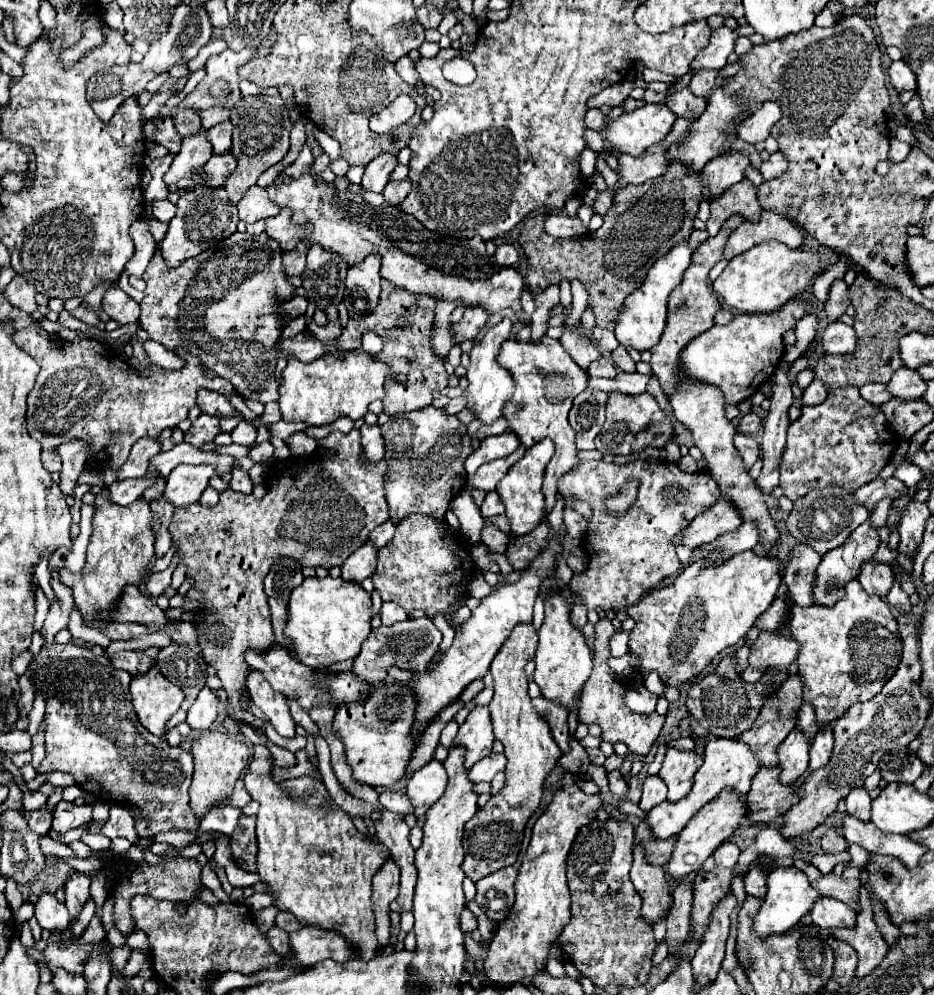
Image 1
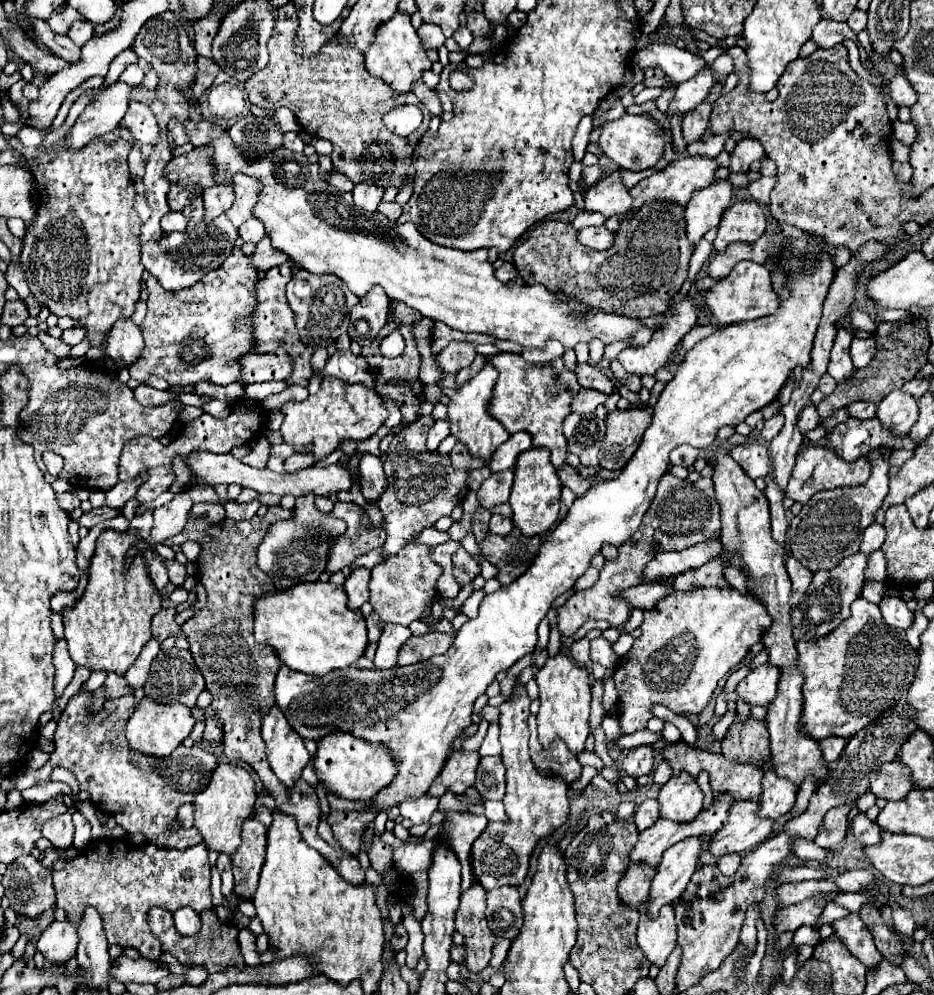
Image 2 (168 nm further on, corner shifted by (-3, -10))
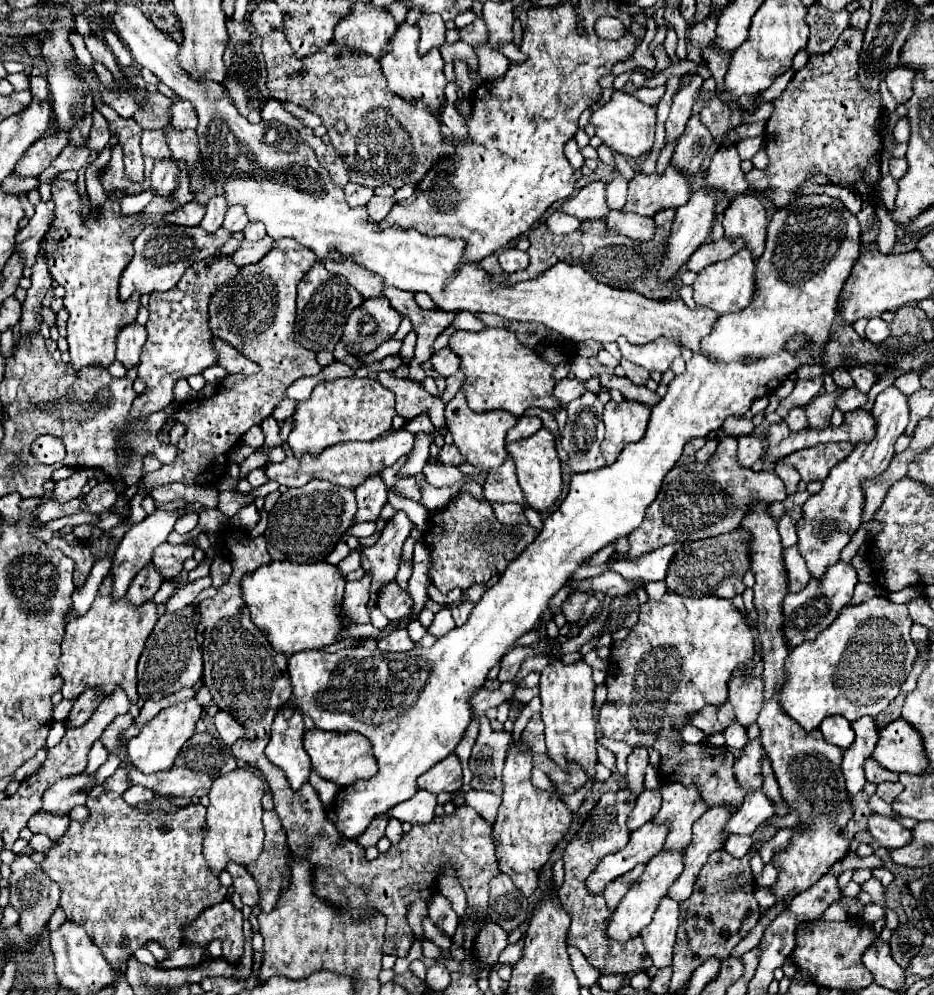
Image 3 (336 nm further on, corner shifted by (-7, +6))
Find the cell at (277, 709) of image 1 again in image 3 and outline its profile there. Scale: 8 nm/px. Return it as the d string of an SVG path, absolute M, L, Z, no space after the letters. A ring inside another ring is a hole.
M281 708L275 716L271 740L265 748L267 758L285 772L291 790L295 792L309 780L311 772L311 760L307 752L303 752L303 732L305 726L301 712L293 712L291 718L283 718Z

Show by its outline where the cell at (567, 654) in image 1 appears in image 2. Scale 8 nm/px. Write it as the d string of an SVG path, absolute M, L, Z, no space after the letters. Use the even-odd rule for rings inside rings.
M559 652L549 656L545 666L535 674L539 684L539 700L541 708L537 714L539 724L539 742L543 748L549 748L551 742L559 736L573 754L585 750L585 740L591 734L589 730L589 704L591 704L591 684L589 684L589 668L579 666L573 658Z

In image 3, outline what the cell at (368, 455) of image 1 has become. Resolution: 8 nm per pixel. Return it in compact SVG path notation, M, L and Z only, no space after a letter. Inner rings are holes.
M381 474L369 476L359 488L355 488L357 494L357 514L355 524L359 522L377 522L381 508L387 502L387 486L381 478Z

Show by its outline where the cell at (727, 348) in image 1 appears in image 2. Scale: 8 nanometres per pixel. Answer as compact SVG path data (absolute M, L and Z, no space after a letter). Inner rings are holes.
M811 236L809 240L787 238L787 246L781 252L777 264L773 266L773 288L777 290L777 294L785 294L785 302L781 304L779 312L767 318L723 326L713 336L697 342L685 354L683 362L677 366L675 378L667 382L665 390L661 392L653 408L653 420L651 420L651 426L643 434L643 442L639 450L623 468L623 472L613 480L605 480L597 484L595 488L589 488L585 496L575 498L565 520L555 530L551 530L549 536L545 538L543 548L539 548L539 556L535 556L535 564L531 564L531 568L523 576L519 576L519 580L511 582L509 586L499 588L493 594L487 594L479 606L479 616L465 622L459 628L451 648L445 654L433 656L421 664L411 664L411 666L401 666L401 668L391 668L391 670L361 670L361 668L351 666L339 672L329 672L323 678L291 672L289 668L285 668L285 664L279 668L277 678L275 678L275 688L273 688L275 700L297 734L301 734L303 738L319 740L327 736L329 732L343 730L359 738L365 738L369 742L381 742L391 750L397 762L399 774L387 788L383 788L375 796L377 810L387 810L391 806L397 806L401 800L409 796L421 796L429 790L431 782L441 772L451 752L453 740L461 734L465 726L471 724L471 710L473 710L475 700L481 694L485 694L487 686L495 680L499 672L509 670L519 658L535 650L537 626L545 618L553 600L573 588L575 580L589 568L589 562L593 554L599 552L601 544L609 542L613 546L619 546L625 540L629 540L633 532L639 528L641 518L655 496L657 482L667 472L669 452L681 444L689 444L693 448L711 446L721 426L727 426L727 424L737 426L745 422L745 418L751 412L761 410L763 406L777 400L779 390L783 382L789 378L791 370L797 364L801 366L809 364L809 352L813 346L817 326L821 322L823 300L827 296L827 288L835 274L835 266L831 264L829 256L823 250L819 250L819 244L825 244L825 242L815 236Z

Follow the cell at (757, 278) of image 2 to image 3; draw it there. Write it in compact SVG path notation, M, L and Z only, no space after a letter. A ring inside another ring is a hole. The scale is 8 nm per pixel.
M747 248L739 250L735 256L731 256L725 262L715 262L707 268L703 268L703 272L697 274L695 282L693 282L693 298L697 302L697 306L705 306L715 310L717 314L729 314L729 312L739 312L743 310L751 298L753 298L753 290L755 290L755 260L751 258L751 252Z

